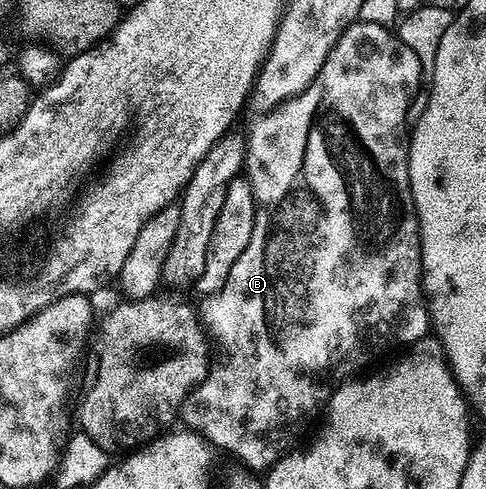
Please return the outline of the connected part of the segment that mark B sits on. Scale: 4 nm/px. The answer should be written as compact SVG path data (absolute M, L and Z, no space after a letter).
M358 19L355 23L346 28L337 38L333 50L329 50L329 54L325 58L325 62L321 66L317 78L313 78L311 85L309 85L300 96L295 96L291 100L284 100L282 104L276 106L271 112L262 113L262 115L256 119L259 121L252 126L251 132L248 131L246 133L247 162L245 165L245 172L250 179L253 198L255 199L253 234L249 238L249 246L245 246L241 258L237 258L237 262L233 262L233 270L229 270L229 278L225 278L225 286L221 286L219 292L204 295L202 297L203 305L201 303L198 305L197 311L202 319L203 326L206 328L208 337L210 337L214 347L217 349L217 359L212 363L207 377L201 381L198 388L193 389L187 396L181 409L181 420L187 423L184 425L186 425L190 431L198 432L200 436L206 437L206 439L210 441L212 447L217 449L220 453L228 452L229 455L236 456L236 458L247 467L245 469L250 470L252 473L266 473L285 455L288 449L296 443L294 440L302 434L303 427L305 427L318 412L320 415L320 413L324 411L327 401L330 400L331 395L333 395L335 389L338 388L340 384L344 383L348 378L354 377L356 374L367 370L362 370L362 368L369 367L378 356L383 356L386 352L393 351L394 348L401 347L400 349L402 349L404 346L416 344L422 336L428 335L429 329L431 328L431 313L427 310L427 301L423 295L423 253L419 245L419 219L415 213L415 203L413 202L411 183L409 182L409 162L407 161L407 146L409 143L409 120L407 124L407 115L411 112L411 99L414 98L415 91L419 88L419 78L421 79L423 75L424 73L419 64L417 55L414 54L409 46L405 46L405 44L399 40L398 35L396 35L388 25L374 24L373 22L365 22L364 20Z

